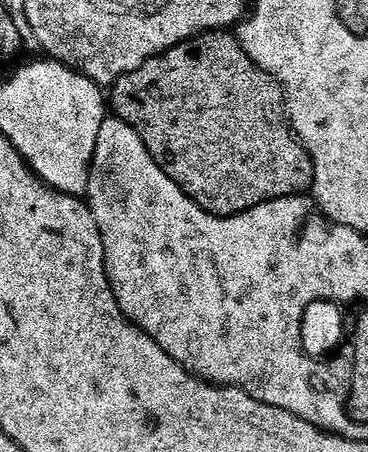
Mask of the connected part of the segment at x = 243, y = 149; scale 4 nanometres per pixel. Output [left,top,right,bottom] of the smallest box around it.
[132,31,314,211]

